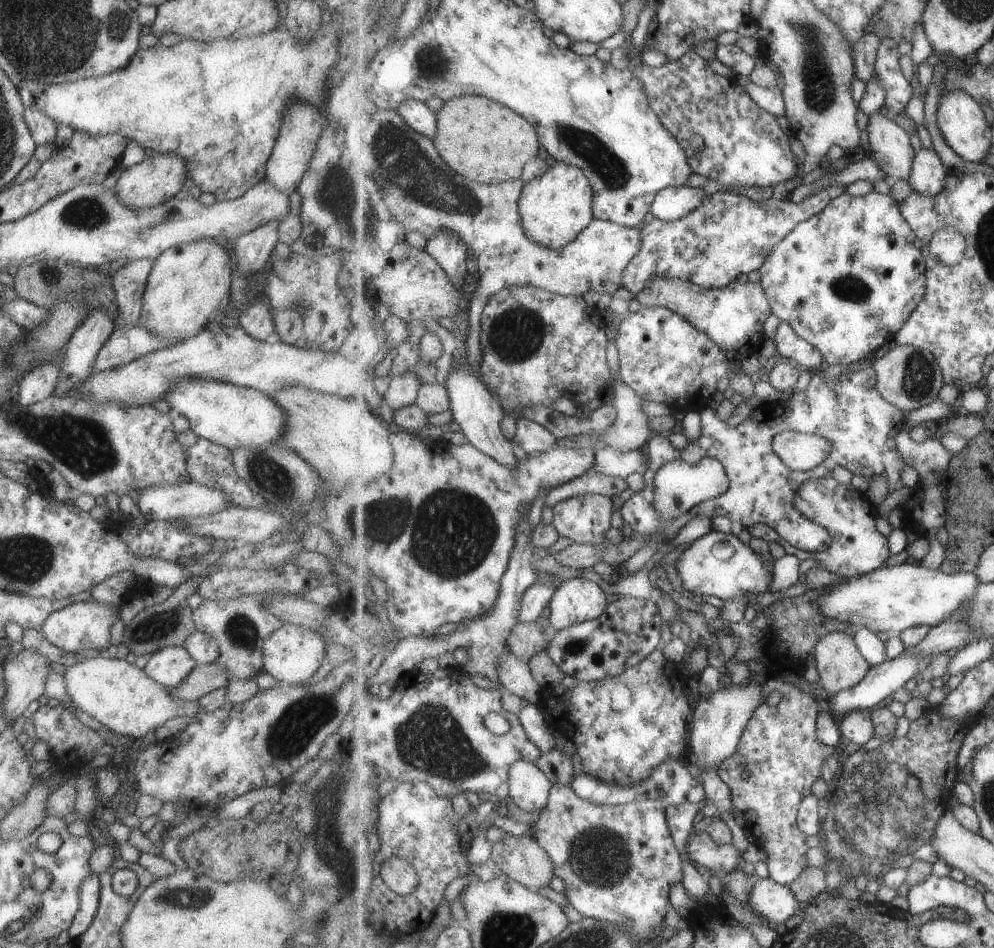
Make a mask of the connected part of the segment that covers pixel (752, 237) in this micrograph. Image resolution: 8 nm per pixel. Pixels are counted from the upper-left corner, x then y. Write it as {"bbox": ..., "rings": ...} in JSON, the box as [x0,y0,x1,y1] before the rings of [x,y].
{"bbox":[623,186,846,294],"rings":[[[828,186],[819,194],[814,194],[803,202],[792,202],[787,197],[783,200],[769,198],[764,201],[754,200],[750,196],[739,194],[737,191],[722,190],[713,195],[706,196],[706,200],[690,212],[688,216],[680,220],[666,222],[656,218],[643,228],[644,248],[640,254],[632,260],[624,274],[623,284],[634,294],[646,290],[652,284],[654,276],[662,278],[682,278],[688,282],[703,286],[706,289],[721,289],[731,285],[738,280],[740,274],[750,274],[754,270],[761,270],[762,266],[768,262],[770,254],[776,250],[782,240],[786,240],[791,232],[794,232],[802,222],[810,220],[813,216],[821,213],[833,200],[846,193],[846,186]]]}

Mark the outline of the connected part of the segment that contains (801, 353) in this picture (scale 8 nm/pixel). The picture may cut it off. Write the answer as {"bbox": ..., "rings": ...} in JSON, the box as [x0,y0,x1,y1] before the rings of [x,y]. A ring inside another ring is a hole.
{"bbox":[774,320,826,371],"rings":[[[781,320],[774,339],[782,356],[796,360],[810,371],[822,366],[826,360],[823,350],[802,338],[788,320]]]}

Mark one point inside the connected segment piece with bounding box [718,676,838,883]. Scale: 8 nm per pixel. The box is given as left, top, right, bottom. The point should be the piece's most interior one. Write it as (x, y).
(781, 748)

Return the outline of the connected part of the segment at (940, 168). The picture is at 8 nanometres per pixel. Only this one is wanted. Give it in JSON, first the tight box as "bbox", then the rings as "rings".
{"bbox":[910,148,950,198],"rings":[[[923,148],[917,154],[910,182],[916,188],[915,192],[922,194],[924,198],[932,198],[946,190],[950,174],[948,166],[936,150]]]}

